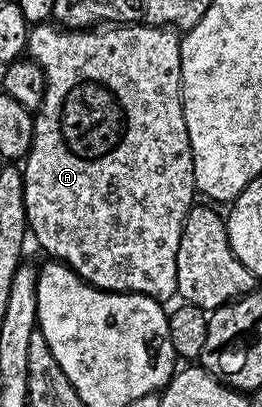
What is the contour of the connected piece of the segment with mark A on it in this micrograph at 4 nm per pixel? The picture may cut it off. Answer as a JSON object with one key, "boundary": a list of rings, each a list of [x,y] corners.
{"boundary":[[[55,22],[37,23],[28,32],[27,58],[44,71],[46,89],[44,103],[35,112],[32,124],[32,147],[22,163],[24,176],[24,218],[27,230],[48,254],[49,260],[64,263],[79,279],[103,291],[127,291],[129,295],[148,295],[151,299],[167,301],[176,295],[178,285],[178,241],[189,211],[198,192],[194,181],[194,157],[190,137],[186,133],[184,98],[180,95],[181,36],[171,27],[154,27],[143,22],[104,25],[99,29],[65,29]]]}

